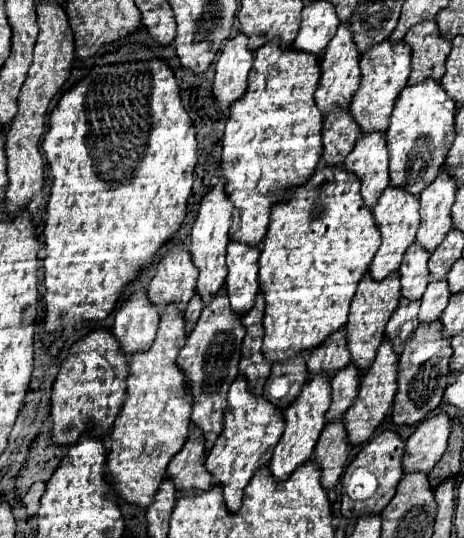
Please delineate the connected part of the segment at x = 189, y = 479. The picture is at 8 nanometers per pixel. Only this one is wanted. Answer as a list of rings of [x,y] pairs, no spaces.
[[[194,425],[184,447],[172,457],[166,475],[174,481],[178,495],[184,489],[206,491],[214,483],[212,473],[208,473],[206,469],[206,445],[204,443],[206,443],[204,433],[200,433],[200,429]]]

